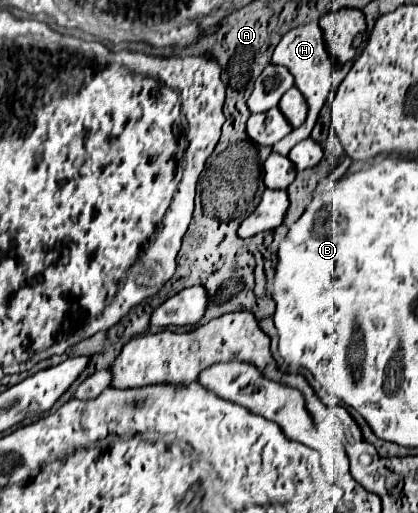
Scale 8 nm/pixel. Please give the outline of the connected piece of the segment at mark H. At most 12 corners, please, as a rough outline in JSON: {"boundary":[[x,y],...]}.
{"boundary":[[317,22],[287,32],[273,64],[289,68],[307,100],[305,124],[281,138],[273,152],[309,138],[333,84],[329,56]]}

